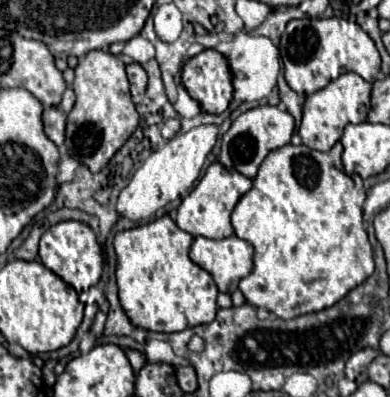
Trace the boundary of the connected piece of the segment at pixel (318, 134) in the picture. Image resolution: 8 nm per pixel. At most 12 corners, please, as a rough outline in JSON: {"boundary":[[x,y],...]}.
{"boundary":[[354,72],[308,94],[298,134],[330,150],[366,122],[372,84]]}

